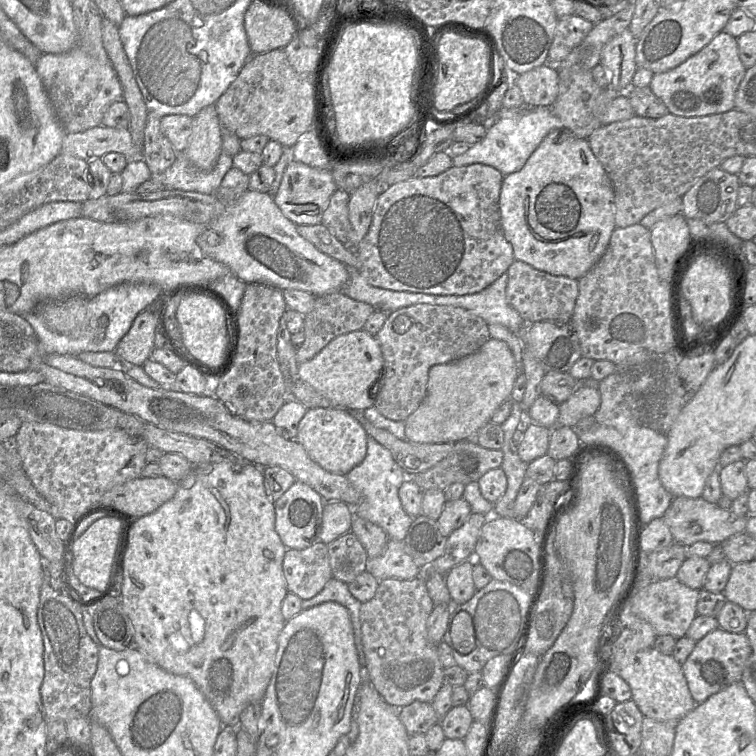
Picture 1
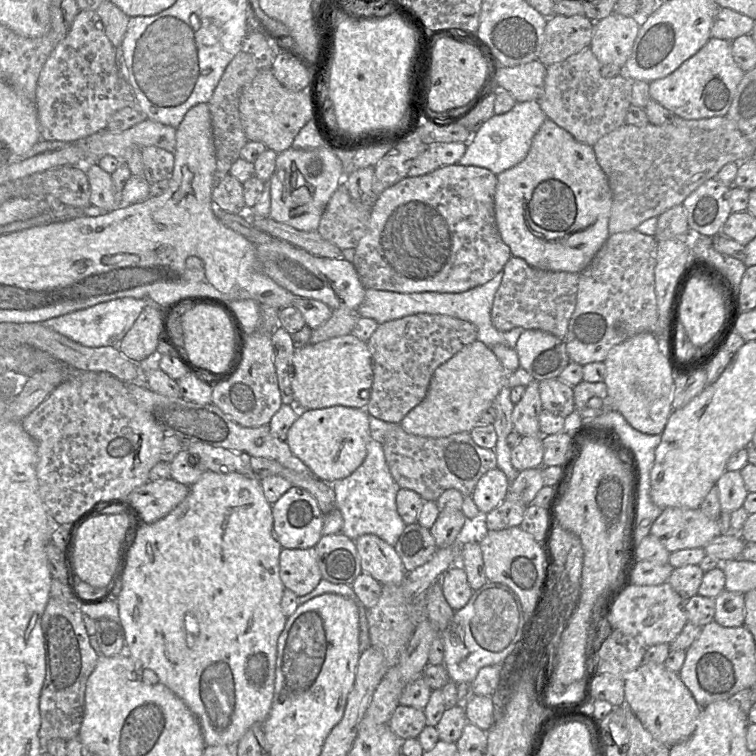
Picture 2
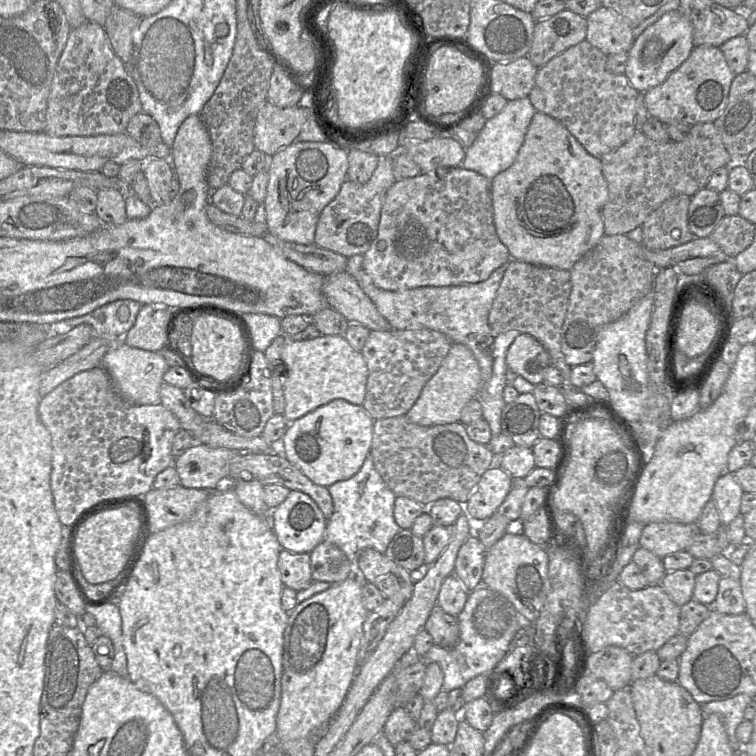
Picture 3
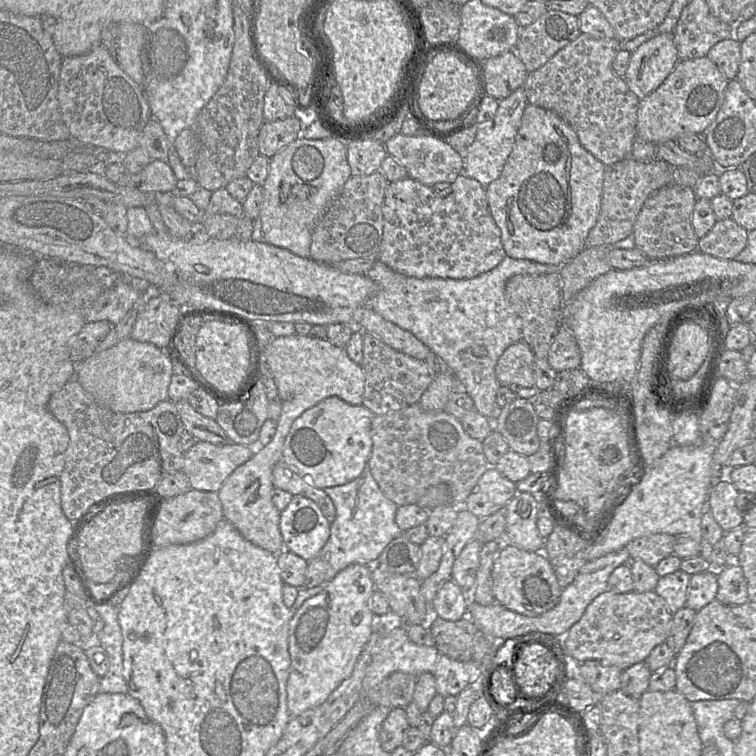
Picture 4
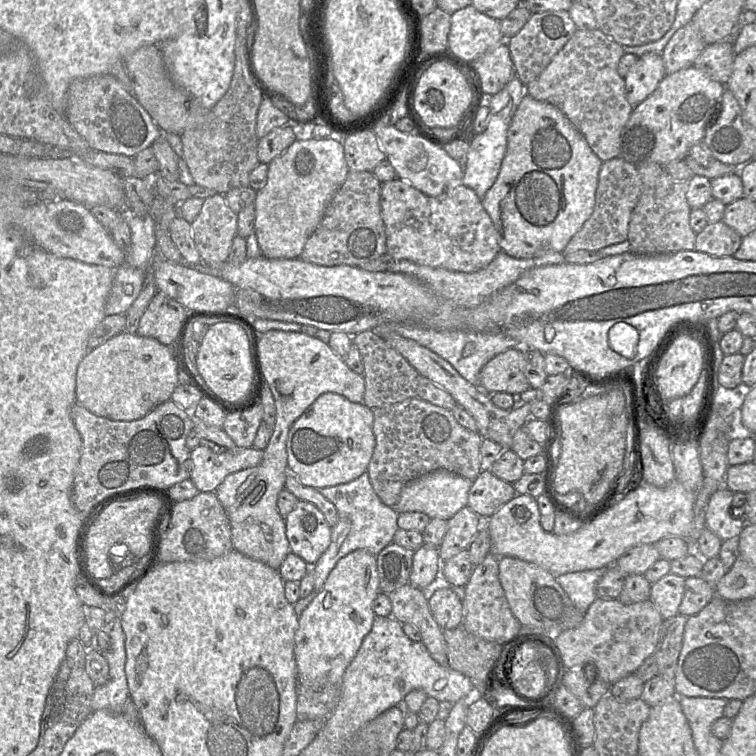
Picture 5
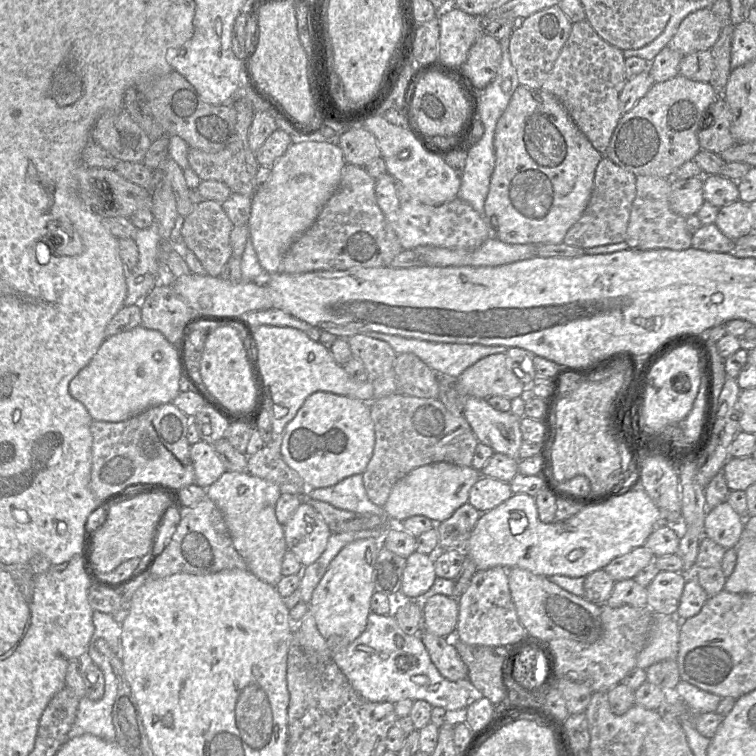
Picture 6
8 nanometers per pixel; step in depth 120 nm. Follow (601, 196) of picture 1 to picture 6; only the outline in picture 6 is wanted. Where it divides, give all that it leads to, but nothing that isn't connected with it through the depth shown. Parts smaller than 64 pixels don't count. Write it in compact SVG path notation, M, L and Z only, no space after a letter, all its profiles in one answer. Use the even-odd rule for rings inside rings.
M519 85L509 101L509 104L499 120L497 121L494 133L495 167L491 176L488 195L484 204L484 220L489 227L490 236L494 236L506 244L560 244L564 242L564 237L568 230L580 219L584 213L594 186L594 176L597 165L602 160L603 155L599 153L581 132L572 120L560 101L547 91L531 89L524 85Z

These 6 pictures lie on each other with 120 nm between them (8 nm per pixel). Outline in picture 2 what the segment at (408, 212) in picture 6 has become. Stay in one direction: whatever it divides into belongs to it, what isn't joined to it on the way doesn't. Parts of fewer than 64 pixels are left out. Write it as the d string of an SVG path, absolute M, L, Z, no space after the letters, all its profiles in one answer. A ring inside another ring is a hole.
M459 164L443 165L438 169L416 177L405 177L393 186L385 189L376 199L372 207L369 227L355 248L353 265L359 275L362 285L366 289L393 291L399 293L415 292L465 292L483 285L504 269L512 254L508 245L502 240L495 219L495 190L497 175L487 168L478 166L463 166Z

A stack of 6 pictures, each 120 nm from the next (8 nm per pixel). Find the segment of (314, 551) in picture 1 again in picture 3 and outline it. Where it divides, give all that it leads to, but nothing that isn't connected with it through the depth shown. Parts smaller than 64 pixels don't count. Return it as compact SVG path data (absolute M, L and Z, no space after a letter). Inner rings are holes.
M281 549L278 569L284 587L297 592L307 589L313 582L310 566L310 553L293 553Z

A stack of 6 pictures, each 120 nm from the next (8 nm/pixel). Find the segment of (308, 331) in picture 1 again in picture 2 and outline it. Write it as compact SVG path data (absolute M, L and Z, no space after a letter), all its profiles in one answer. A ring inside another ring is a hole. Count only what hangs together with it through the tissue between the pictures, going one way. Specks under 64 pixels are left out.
M337 308L321 326L312 329L309 344L316 344L330 338L348 335L355 327L359 313L349 308Z

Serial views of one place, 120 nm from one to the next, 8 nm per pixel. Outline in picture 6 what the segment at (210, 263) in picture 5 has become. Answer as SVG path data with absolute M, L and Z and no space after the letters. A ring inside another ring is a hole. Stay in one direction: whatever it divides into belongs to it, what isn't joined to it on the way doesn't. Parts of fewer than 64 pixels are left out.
M204 200L194 206L193 211L183 219L182 225L178 225L177 233L180 244L196 255L206 273L212 277L219 277L232 256L230 234L233 227L234 225L224 212L222 204Z

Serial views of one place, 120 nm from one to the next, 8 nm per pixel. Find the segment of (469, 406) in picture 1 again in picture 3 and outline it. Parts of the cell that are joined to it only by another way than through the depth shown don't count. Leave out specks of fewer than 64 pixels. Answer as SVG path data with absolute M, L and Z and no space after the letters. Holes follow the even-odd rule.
M452 344L438 371L425 384L419 398L405 414L412 423L421 426L460 422L464 406L476 397L481 382L481 371L472 351L464 344Z

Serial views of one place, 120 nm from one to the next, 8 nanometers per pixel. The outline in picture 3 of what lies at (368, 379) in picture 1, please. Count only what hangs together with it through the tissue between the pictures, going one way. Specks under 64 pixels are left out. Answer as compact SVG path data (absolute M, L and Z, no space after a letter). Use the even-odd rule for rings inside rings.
M321 334L318 338L303 341L287 337L281 359L284 363L283 415L289 423L335 399L363 404L368 380L367 364L363 354L354 350L344 336Z

